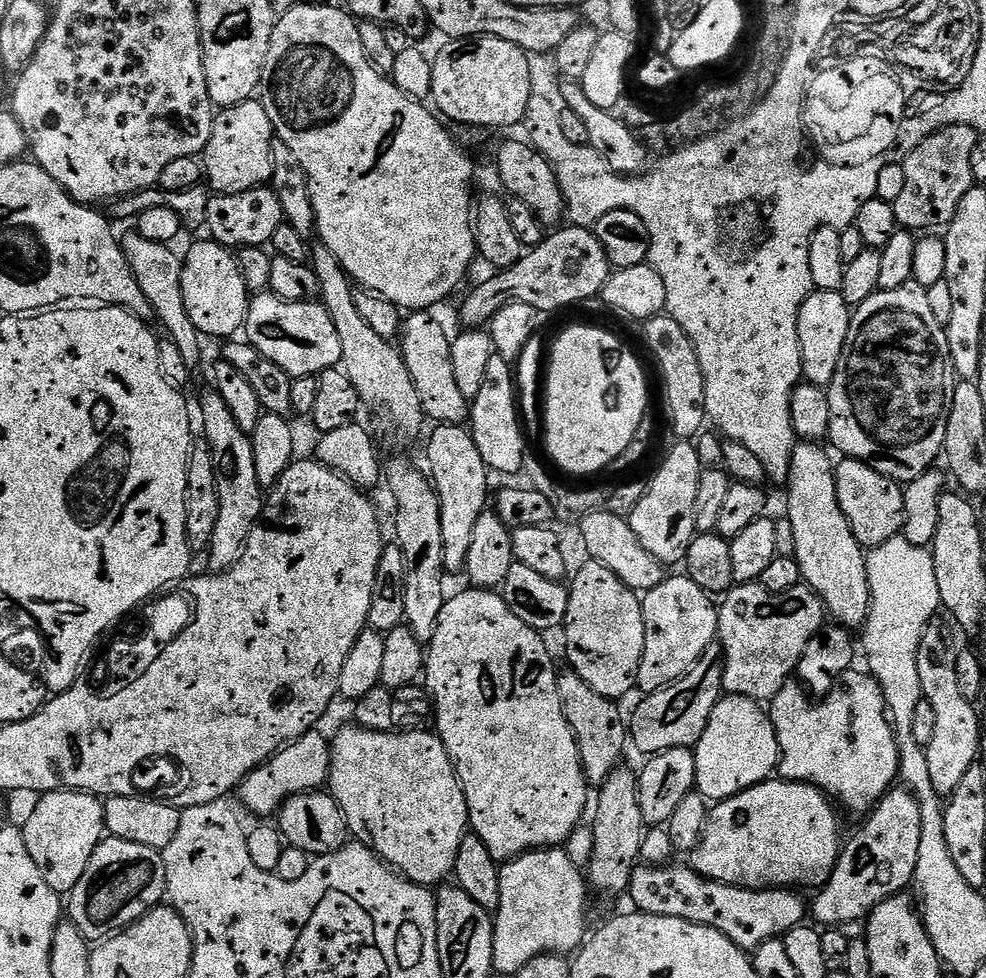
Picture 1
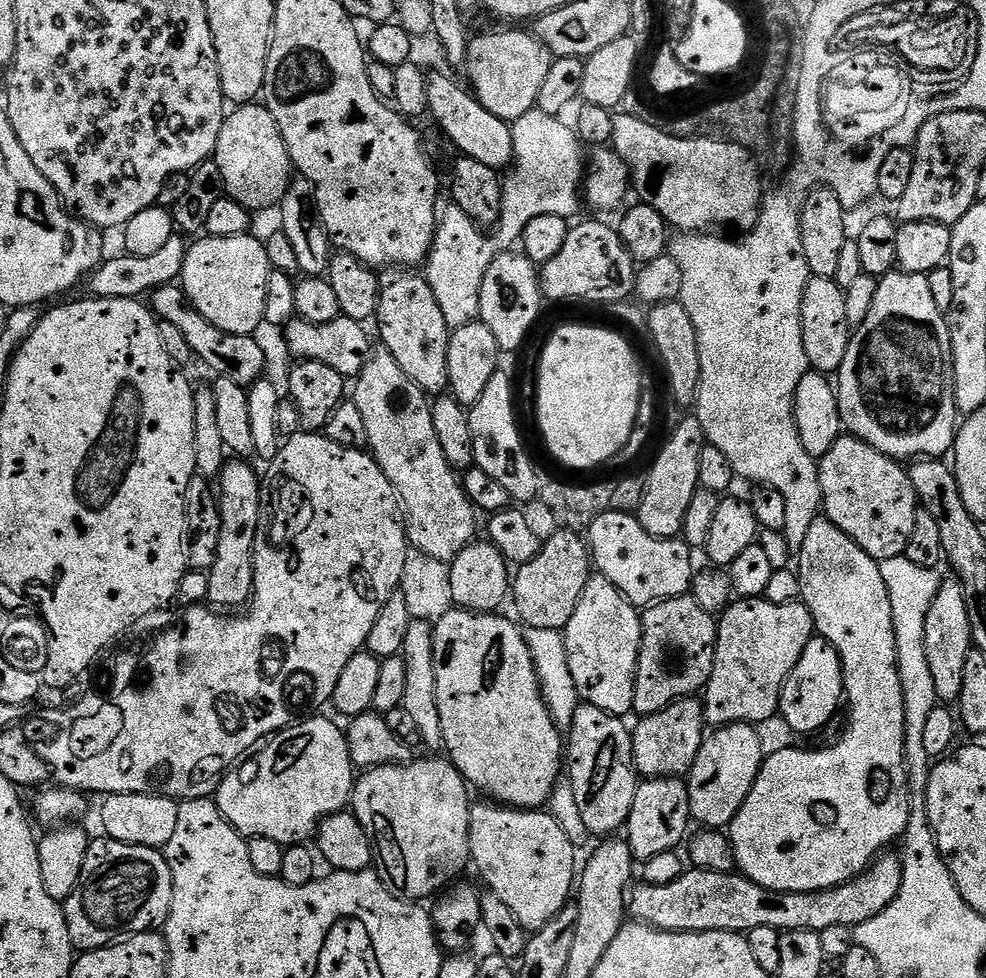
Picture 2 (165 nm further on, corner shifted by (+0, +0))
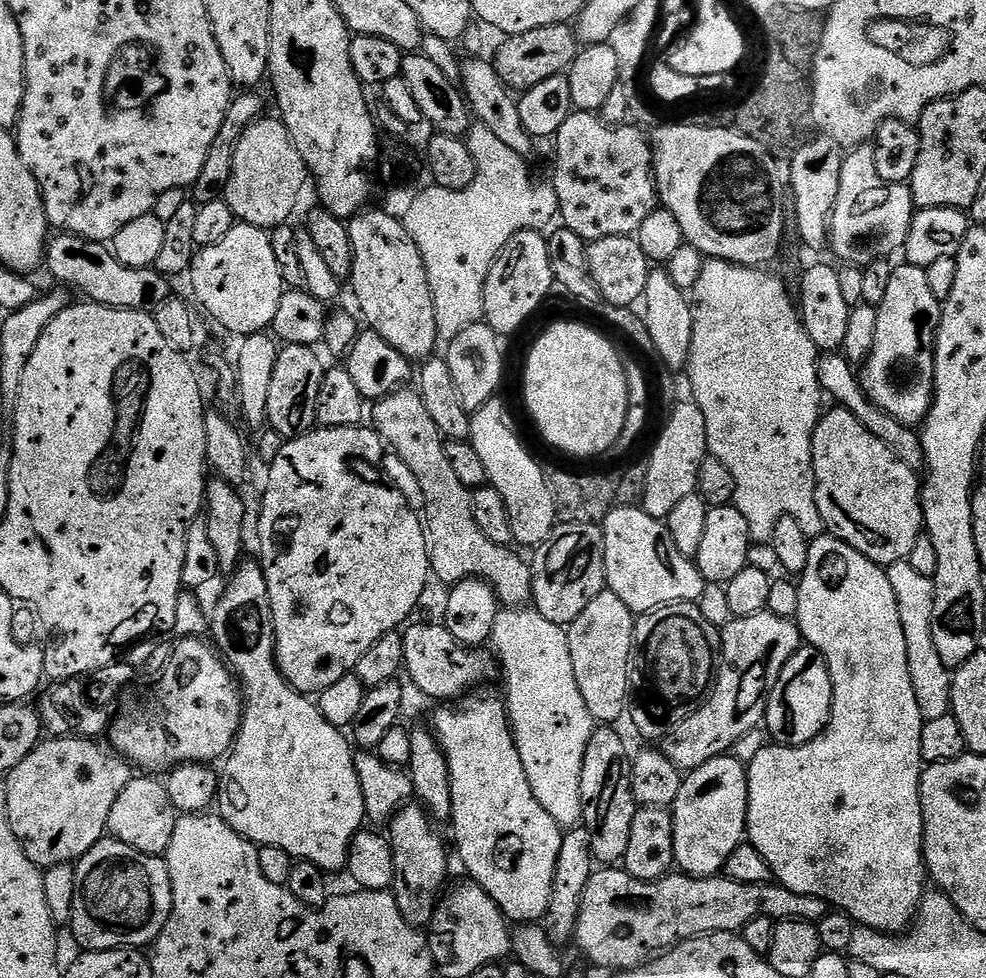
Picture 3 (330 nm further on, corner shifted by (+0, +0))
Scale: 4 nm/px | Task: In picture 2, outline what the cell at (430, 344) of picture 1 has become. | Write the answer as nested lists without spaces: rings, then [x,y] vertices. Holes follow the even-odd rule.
[[[384,270],[379,273],[380,297],[374,324],[380,327],[383,351],[392,355],[402,366],[402,374],[410,378],[425,394],[440,394],[449,387],[447,348],[450,329],[434,290],[430,290],[423,275],[415,276],[412,270]]]

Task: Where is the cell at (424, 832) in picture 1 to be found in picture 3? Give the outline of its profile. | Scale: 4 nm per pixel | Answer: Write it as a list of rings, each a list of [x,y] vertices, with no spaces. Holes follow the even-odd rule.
[[[416,802],[401,808],[386,828],[388,841],[392,844],[396,871],[390,891],[396,897],[402,918],[406,918],[406,922],[418,929],[430,924],[446,884],[444,875],[448,872],[448,852],[444,849],[443,838],[436,831],[437,825]]]

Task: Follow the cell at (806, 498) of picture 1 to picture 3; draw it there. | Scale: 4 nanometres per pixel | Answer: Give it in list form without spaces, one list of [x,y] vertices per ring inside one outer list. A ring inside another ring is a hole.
[[[825,534],[815,537],[809,543],[810,562],[806,562],[806,570],[798,578],[798,614],[794,617],[801,637],[811,647],[817,648],[824,655],[824,660],[828,663],[830,670],[830,682],[832,683],[832,716],[828,720],[820,733],[818,733],[810,742],[805,744],[794,744],[791,746],[765,746],[759,754],[747,764],[748,769],[748,826],[746,829],[747,843],[752,844],[758,854],[762,854],[762,858],[766,858],[766,862],[770,866],[775,883],[782,885],[786,890],[794,890],[794,894],[802,894],[803,896],[813,896],[819,900],[823,900],[825,904],[833,909],[839,910],[855,922],[857,925],[873,928],[879,932],[889,934],[900,934],[911,925],[916,918],[916,911],[920,909],[920,903],[924,900],[926,891],[926,869],[924,867],[924,815],[922,814],[922,802],[920,801],[920,773],[925,767],[924,759],[922,758],[922,730],[924,729],[924,715],[922,710],[918,710],[918,698],[914,698],[914,682],[910,682],[910,666],[906,658],[906,634],[902,634],[902,618],[898,618],[898,598],[894,598],[894,586],[890,586],[890,578],[887,571],[881,565],[875,564],[870,558],[866,558],[858,550],[854,550],[846,542],[842,542],[838,537]]]

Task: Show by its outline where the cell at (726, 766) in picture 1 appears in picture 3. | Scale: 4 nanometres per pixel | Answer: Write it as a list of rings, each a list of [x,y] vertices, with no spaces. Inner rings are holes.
[[[735,755],[710,758],[681,779],[676,803],[671,805],[675,867],[686,876],[718,876],[727,869],[730,854],[745,843],[748,826],[748,769]]]

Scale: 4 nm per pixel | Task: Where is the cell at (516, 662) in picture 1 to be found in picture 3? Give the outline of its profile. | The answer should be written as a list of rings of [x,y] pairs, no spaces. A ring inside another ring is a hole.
[[[443,623],[412,624],[403,629],[404,666],[412,684],[424,696],[436,702],[452,702],[475,689],[488,676],[488,660],[483,651],[465,648],[448,633]]]

